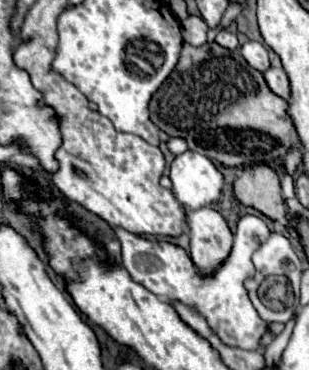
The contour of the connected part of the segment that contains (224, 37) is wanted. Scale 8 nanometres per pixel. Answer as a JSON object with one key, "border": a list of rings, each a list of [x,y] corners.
{"border":[[[223,29],[223,31],[217,33],[215,43],[219,43],[219,45],[225,47],[225,49],[235,49],[235,47],[237,47],[237,35],[231,33],[231,31],[227,31],[227,29]]]}

